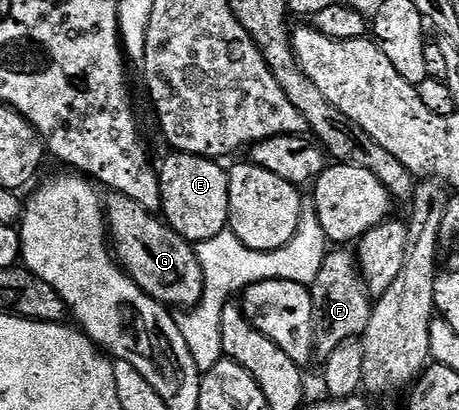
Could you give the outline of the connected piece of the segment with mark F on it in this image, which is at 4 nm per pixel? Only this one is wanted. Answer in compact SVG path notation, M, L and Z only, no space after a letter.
M335 247L328 252L325 263L321 263L321 271L317 271L317 279L313 279L310 285L311 300L315 302L313 311L313 331L315 332L315 357L320 362L326 363L329 355L341 347L341 343L358 338L369 327L369 315L373 304L366 288L364 288L363 277L359 273L357 257L354 252L351 253L347 247Z

